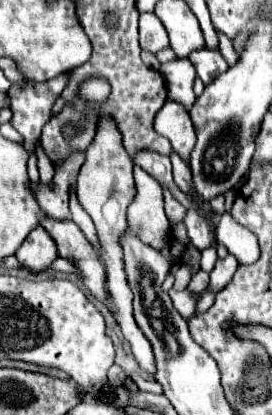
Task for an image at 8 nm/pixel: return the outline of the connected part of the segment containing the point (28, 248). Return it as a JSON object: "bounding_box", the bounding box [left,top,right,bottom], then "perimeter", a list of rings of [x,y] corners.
{"bounding_box":[16,226,58,272],"perimeter":[[[38,226],[28,234],[28,238],[16,250],[16,258],[24,268],[40,272],[46,270],[58,258],[58,248],[52,236],[42,226]]]}

